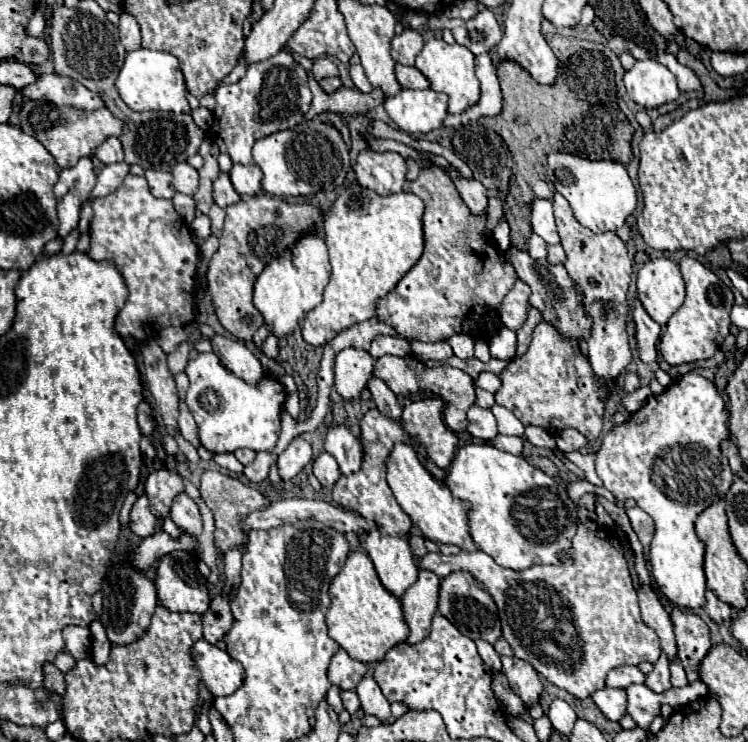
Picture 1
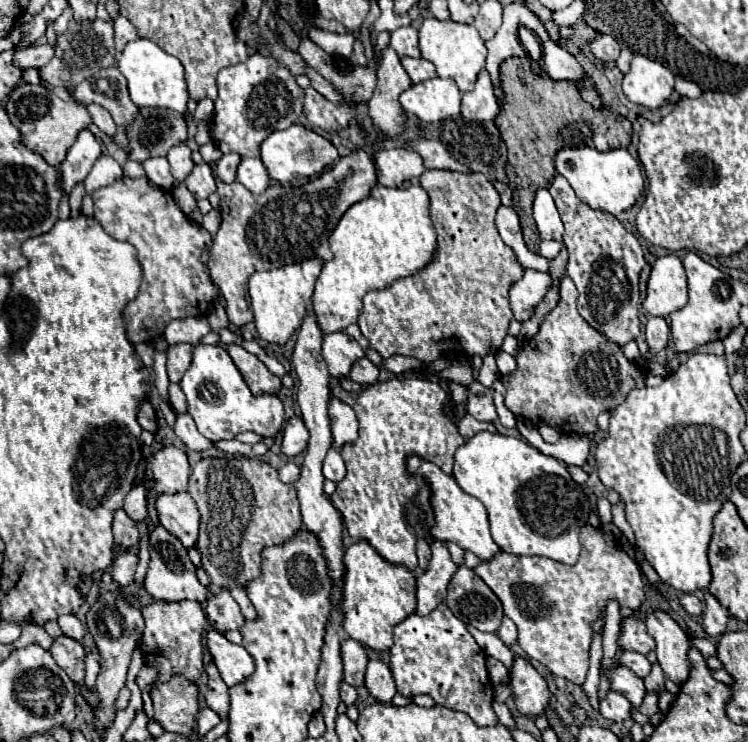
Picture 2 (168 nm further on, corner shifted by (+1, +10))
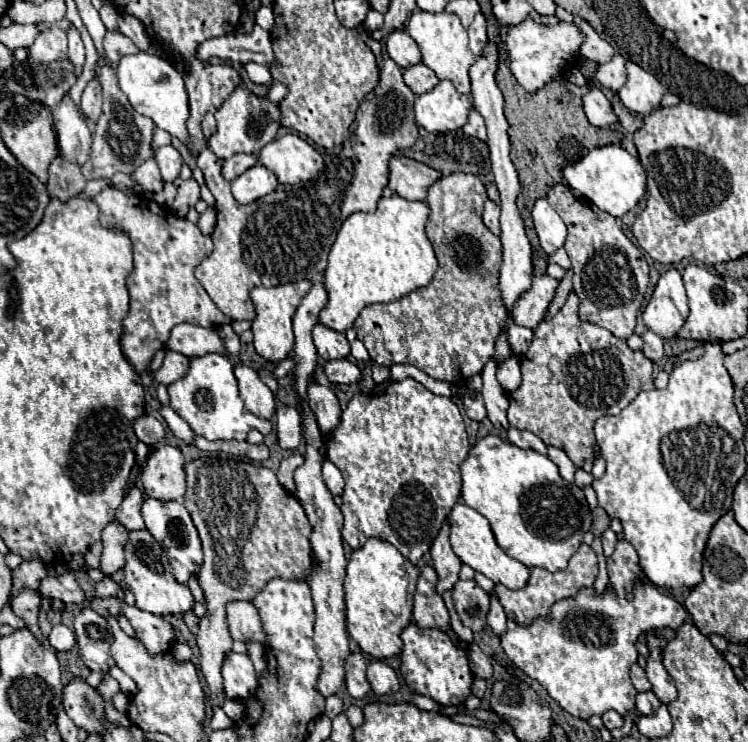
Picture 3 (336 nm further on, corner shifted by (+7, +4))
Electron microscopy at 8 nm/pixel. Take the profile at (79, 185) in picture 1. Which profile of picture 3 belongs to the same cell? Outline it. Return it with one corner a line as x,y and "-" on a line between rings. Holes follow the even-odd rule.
65,94
51,112
55,120
59,152
75,164
85,164
91,154
91,132
87,128
85,116
73,104
69,94

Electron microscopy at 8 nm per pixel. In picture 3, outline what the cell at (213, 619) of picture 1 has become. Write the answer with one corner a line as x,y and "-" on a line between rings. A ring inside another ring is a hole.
231,602
227,604
229,632
233,640
259,642
267,646
263,622
259,620
259,610
251,602

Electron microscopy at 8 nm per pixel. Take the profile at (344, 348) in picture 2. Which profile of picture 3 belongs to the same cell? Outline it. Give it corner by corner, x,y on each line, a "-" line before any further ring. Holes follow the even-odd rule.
323,324
313,328
313,342
317,346
317,354
323,360
339,360
349,356
349,342
343,332
335,332

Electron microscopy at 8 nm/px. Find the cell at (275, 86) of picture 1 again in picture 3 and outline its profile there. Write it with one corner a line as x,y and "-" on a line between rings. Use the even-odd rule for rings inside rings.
243,84
237,86
233,90
233,94
225,100
225,104
221,106
221,110
215,112
215,118
217,118
217,130
215,134
209,138
207,146
211,148
211,152
221,158
221,160
227,160
231,158
233,154
237,152
245,152
245,154
257,154
265,144
269,144
275,134
277,134
277,128
279,128
279,118
281,118
281,112
279,112
279,106
265,100
263,96
257,98
253,96

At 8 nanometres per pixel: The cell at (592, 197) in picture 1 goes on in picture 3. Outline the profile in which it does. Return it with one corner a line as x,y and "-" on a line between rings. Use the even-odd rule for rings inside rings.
617,144
593,148
577,164
563,168
563,178
571,188
575,188
583,196
587,196
597,208
601,208
617,218
623,216
625,212
633,210
647,190
647,174
645,174
645,168
641,166
639,158
631,156
623,146
617,146

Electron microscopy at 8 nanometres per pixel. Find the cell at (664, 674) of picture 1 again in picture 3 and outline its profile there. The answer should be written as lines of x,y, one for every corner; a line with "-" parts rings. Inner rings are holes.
641,692
641,694
637,694
635,708
637,708
639,716
649,716
649,714
657,712
659,706
661,706
661,702
657,700
657,696
653,692

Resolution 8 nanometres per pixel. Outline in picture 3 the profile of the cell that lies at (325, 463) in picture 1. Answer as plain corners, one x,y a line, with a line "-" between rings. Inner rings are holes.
329,460
323,462
323,482
325,482
327,490
329,490
333,496
341,496
341,494
343,494
343,486
345,486
343,476
341,476
339,468
337,468
333,462
329,462

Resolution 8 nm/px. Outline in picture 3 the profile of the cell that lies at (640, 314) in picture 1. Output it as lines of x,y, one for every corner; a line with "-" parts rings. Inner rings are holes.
647,330
647,332
643,334
643,340
645,340
643,354
645,354
649,360
657,362
657,360
661,360
661,358
665,356
665,352
663,352
663,338
661,338
661,336
657,336
655,332

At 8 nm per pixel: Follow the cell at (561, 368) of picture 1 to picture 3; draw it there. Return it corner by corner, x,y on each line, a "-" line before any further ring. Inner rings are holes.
575,292
569,294
567,304
557,312
555,318
543,320
539,328
535,330
535,338
527,350
527,354
521,358
521,374
523,382
521,386
509,394
509,426
519,430
529,430
535,436
539,436
547,446
561,448
567,452
571,462
581,468
585,460
595,462
595,434
593,424
597,418
605,414
619,414
641,390
653,390
653,362
643,356
641,350
631,350
625,340
619,340
607,332
607,328
601,328
591,322
579,320
579,298

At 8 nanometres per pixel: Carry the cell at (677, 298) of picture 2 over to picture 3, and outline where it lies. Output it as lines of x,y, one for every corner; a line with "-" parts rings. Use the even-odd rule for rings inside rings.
669,268
661,274
655,292
643,312
643,322
649,330
661,338
675,340
679,328
685,324
689,314
685,286
677,268

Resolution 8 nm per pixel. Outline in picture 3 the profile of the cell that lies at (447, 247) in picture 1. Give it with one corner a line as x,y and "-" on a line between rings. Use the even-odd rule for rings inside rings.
473,174
443,176
429,188
427,206
431,208
431,216
427,222
427,236
439,260
439,270
425,288
419,288
397,302
371,304
361,310
353,328
357,338
369,350
373,362
383,366
413,364
433,380
461,386
467,382
467,378
481,374
483,366
491,360
495,352
493,342
507,320
507,310
499,296
499,268
503,260
503,248
499,236
495,236
481,220
485,200
487,190
483,182

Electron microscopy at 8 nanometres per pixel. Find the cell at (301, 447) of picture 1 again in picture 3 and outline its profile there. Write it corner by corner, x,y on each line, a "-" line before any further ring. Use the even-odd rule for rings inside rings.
281,406
275,412
277,416
277,436
279,446
287,450
297,450
301,442
301,416
295,406

